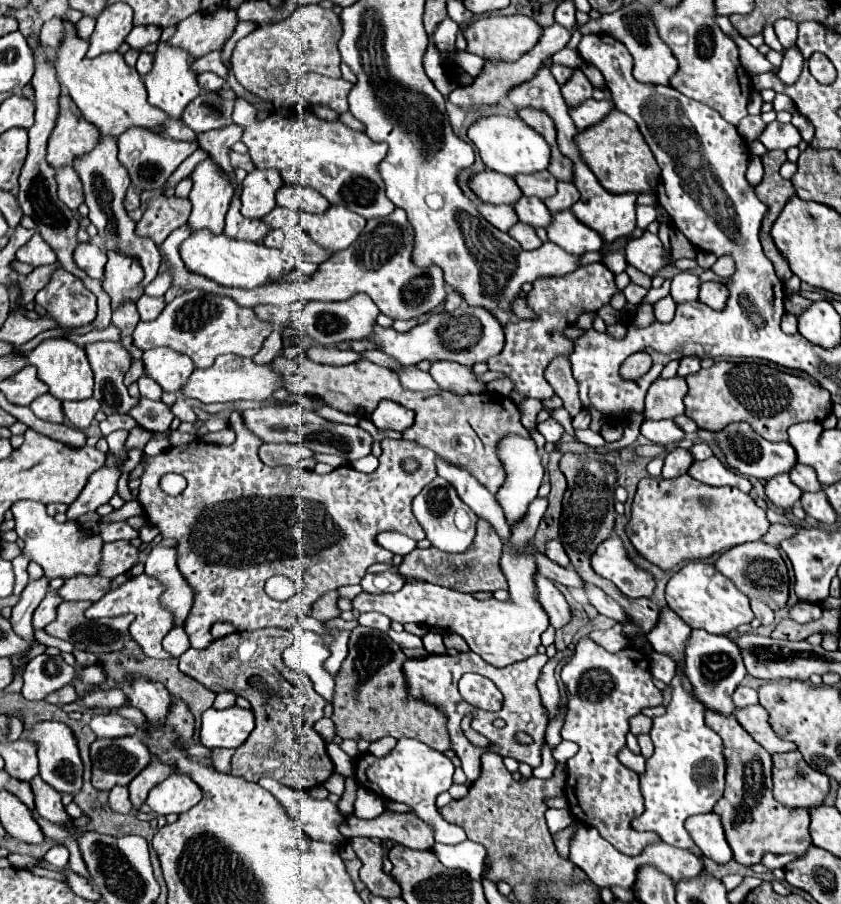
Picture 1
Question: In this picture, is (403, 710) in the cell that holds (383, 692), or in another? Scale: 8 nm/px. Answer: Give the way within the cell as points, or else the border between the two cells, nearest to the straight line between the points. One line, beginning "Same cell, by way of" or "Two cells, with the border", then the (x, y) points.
Same cell, by way of (391, 699)

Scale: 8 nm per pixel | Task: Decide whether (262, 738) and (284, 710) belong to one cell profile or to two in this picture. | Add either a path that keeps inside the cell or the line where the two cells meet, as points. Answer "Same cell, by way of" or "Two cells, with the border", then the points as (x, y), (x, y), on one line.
Same cell, by way of (273, 723)

